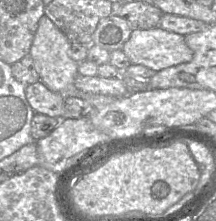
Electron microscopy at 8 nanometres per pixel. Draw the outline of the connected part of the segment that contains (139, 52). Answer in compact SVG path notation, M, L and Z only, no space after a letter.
M159 26L147 30L133 29L122 51L130 63L146 66L155 72L193 59L193 51L186 44L184 35L164 30Z

